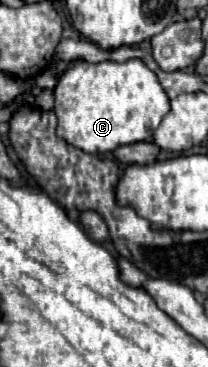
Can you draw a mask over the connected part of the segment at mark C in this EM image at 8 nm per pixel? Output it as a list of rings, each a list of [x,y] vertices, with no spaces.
[[[128,60],[124,64],[118,62],[76,62],[70,66],[60,82],[54,88],[54,100],[56,100],[56,118],[58,118],[58,128],[56,134],[66,140],[68,144],[90,152],[90,154],[108,154],[116,146],[124,144],[134,144],[134,142],[144,142],[160,124],[160,120],[168,114],[170,102],[166,92],[162,90],[156,74],[142,62],[142,60]]]

